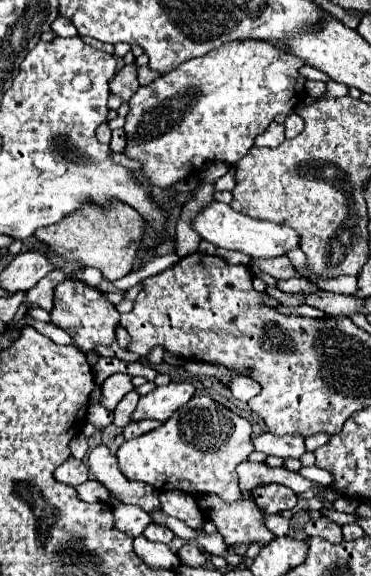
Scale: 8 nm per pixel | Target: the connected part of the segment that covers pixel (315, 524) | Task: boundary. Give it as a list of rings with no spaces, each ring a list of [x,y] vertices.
[[[311,519],[307,525],[305,525],[305,533],[309,537],[321,537],[321,539],[327,539],[329,543],[341,543],[343,535],[341,535],[341,527],[329,519]]]

